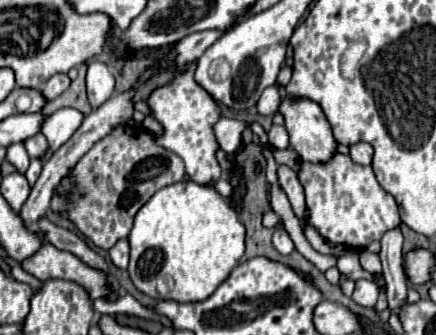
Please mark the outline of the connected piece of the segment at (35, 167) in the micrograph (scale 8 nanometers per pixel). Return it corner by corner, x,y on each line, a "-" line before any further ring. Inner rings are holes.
40,157
30,159
30,167
28,167
28,171
26,171
26,179
28,179
28,183
30,183
30,185
34,185
34,183
36,183
36,179
38,179
38,175
40,175
40,171
42,171
42,159
40,159

